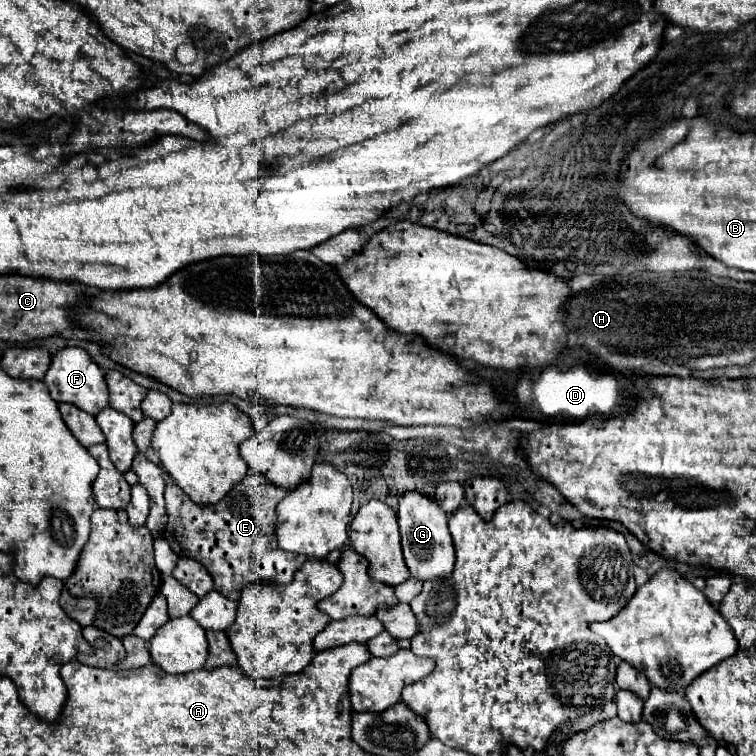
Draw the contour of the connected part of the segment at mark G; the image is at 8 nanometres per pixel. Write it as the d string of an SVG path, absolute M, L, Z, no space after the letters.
M408 490L402 492L398 502L398 522L400 522L400 534L402 534L402 550L404 560L412 576L418 580L432 580L448 576L454 568L454 546L452 536L448 532L448 518L438 504L434 504L434 498Z

